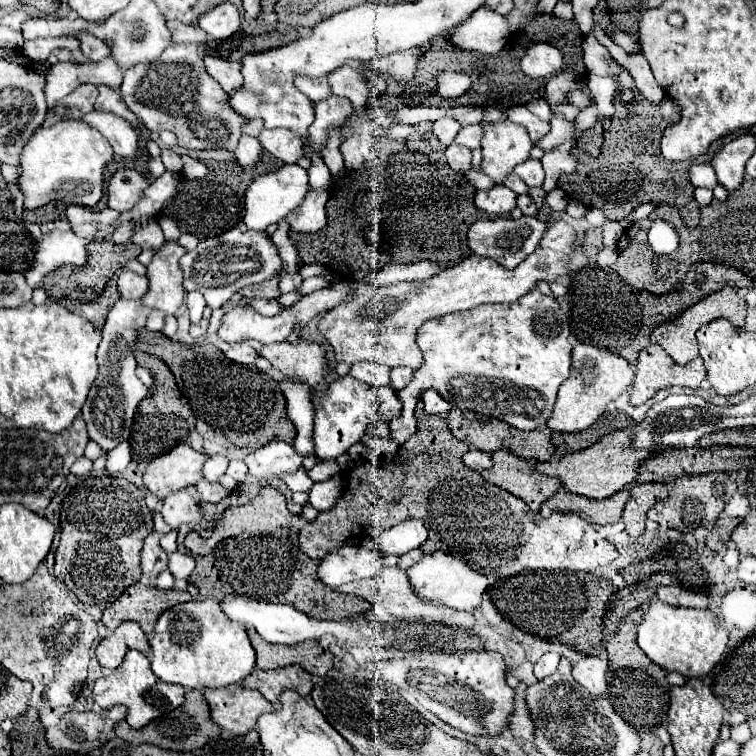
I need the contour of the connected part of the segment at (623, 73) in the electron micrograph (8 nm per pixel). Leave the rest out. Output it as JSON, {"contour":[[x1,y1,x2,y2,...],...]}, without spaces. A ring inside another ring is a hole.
{"contour":[[619,66,619,72,613,76,615,78,615,86,617,86,617,96,621,106,629,106,635,100,635,78,631,76,631,72,625,66]]}

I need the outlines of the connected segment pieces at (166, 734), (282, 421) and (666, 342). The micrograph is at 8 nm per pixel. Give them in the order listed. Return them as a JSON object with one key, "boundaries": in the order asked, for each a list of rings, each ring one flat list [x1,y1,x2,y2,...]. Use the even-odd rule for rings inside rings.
{"boundaries":[[[189,690,185,694,185,702,171,712,171,716,161,716,153,722,149,722,147,726,139,728,139,730,133,730,129,728,125,722,119,722,114,729,115,735,131,744,141,744,141,740,151,740,151,744,159,746,159,748,167,748,167,750,179,750,179,752,185,752,185,750,197,750,197,748,203,748,207,744,207,740,215,738,221,734,221,728,217,724,211,722,211,716,209,716,209,706,203,698,203,694,199,690]],[[141,328,137,332,137,350,155,354,173,372,181,394,189,400,197,418,205,420,213,428,219,428,227,440,239,448,267,444,271,440,293,442,295,426,287,416,287,402,277,380,265,372,249,366,241,366,225,358,225,354,211,346,189,346,167,338,163,332,149,332]],[[725,286,723,290,719,290,719,292,715,292,715,294,711,294,709,298,703,298,703,300,699,300,697,304,693,304,693,306,689,306,679,318,675,318,673,322,663,322,663,324,659,324,655,330,653,330,653,340,657,342,657,344,661,344,663,346,663,350,677,362,677,364,687,364,687,362,691,362,693,358,697,358,699,356,699,348,697,348,697,340,695,340,695,332,703,326,703,324,707,324,707,322,711,322,711,320,717,320,717,318,727,318,733,326,743,326,745,324,745,314,747,314,747,302,739,296,739,292,731,286]]]}

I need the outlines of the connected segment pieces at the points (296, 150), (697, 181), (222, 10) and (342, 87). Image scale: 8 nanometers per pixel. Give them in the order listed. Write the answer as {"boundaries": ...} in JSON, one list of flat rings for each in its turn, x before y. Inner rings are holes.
{"boundaries":[[[263,130,259,136,261,146,283,162,291,164,303,156,303,142,293,130]],[[691,162,689,166,689,176,691,176,691,184,693,186,703,186,703,188,715,188,717,182,717,174,711,166,711,162]],[[225,2,209,10,201,16,199,26,213,38,213,40,225,40,231,34,235,34,241,26,241,16,235,4]],[[341,66,339,70,331,72,327,76,329,86,333,90,333,94,337,96,345,96,355,104,367,104,367,98,371,94,367,80,353,68,353,66]]]}

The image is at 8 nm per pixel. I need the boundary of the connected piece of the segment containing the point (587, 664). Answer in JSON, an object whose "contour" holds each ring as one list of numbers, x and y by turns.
{"contour":[[585,656,573,666,573,678,587,688,591,694,605,694,607,690,607,680,603,666,607,666,605,656]]}

